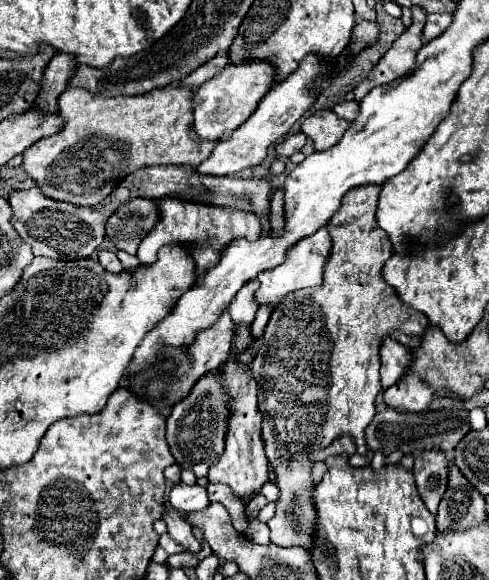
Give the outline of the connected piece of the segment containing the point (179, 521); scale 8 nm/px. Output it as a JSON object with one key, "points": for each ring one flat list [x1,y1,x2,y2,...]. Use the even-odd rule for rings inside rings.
{"points":[[165,504,163,520,167,522,169,536,171,536,175,542,179,542,179,544,185,548,185,552,189,552,189,554,201,552,201,544,199,544,197,538,193,536,191,526,189,526,189,522,185,522,185,518,181,516,181,512,177,512,177,510,173,510,171,506]]}

